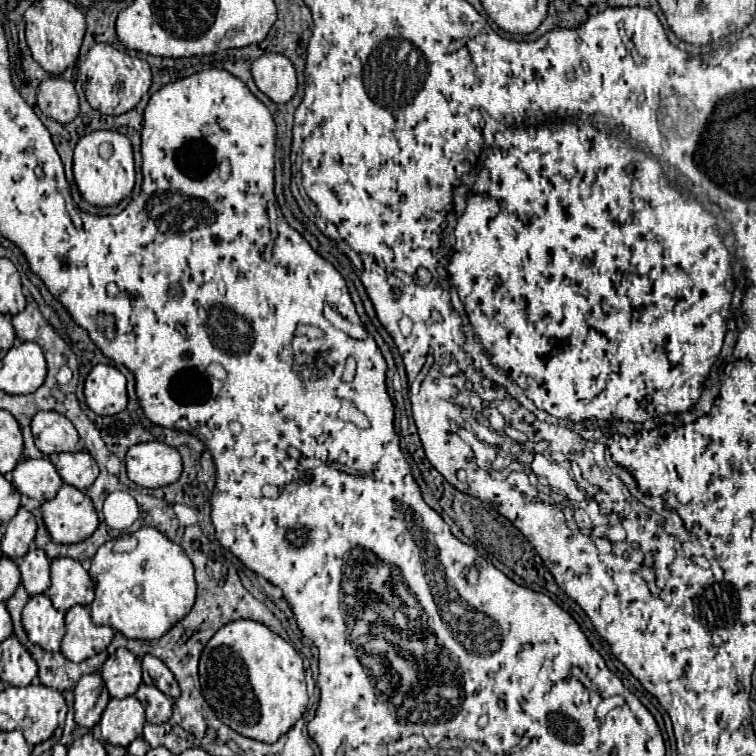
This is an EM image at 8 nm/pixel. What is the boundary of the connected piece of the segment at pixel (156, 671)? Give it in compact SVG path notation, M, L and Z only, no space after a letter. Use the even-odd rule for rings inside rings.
M144 655L142 657L142 673L144 673L144 683L158 687L164 695L178 699L180 697L180 687L172 675L172 671L154 655Z

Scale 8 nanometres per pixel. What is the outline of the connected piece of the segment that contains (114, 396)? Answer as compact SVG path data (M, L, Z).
M98 363L84 381L86 405L96 415L116 415L126 409L126 377L112 365Z

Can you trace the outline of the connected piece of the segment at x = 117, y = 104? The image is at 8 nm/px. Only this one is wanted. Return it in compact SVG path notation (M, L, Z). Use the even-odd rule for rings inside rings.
M98 43L88 51L82 65L82 87L92 109L104 115L122 115L136 107L142 95L150 89L150 65L138 57L130 57L124 51L110 47L108 43Z

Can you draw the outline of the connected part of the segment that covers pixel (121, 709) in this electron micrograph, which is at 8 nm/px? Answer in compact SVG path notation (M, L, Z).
M134 695L124 699L110 699L100 719L102 737L112 745L128 747L142 735L144 723L144 707Z

